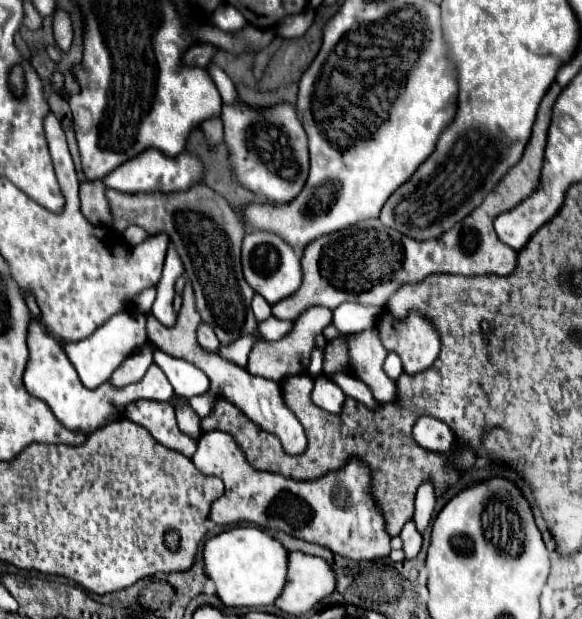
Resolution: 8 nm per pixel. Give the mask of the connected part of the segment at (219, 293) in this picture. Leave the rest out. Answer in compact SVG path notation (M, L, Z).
M195 185L189 191L171 195L121 195L121 191L107 189L107 199L115 219L113 227L119 233L123 233L127 225L135 223L147 233L167 233L171 237L185 263L187 277L193 283L201 319L213 327L215 335L223 343L247 333L255 335L257 323L249 305L251 289L241 287L241 283L247 283L241 273L241 241L245 237L245 229L225 197L207 185Z

